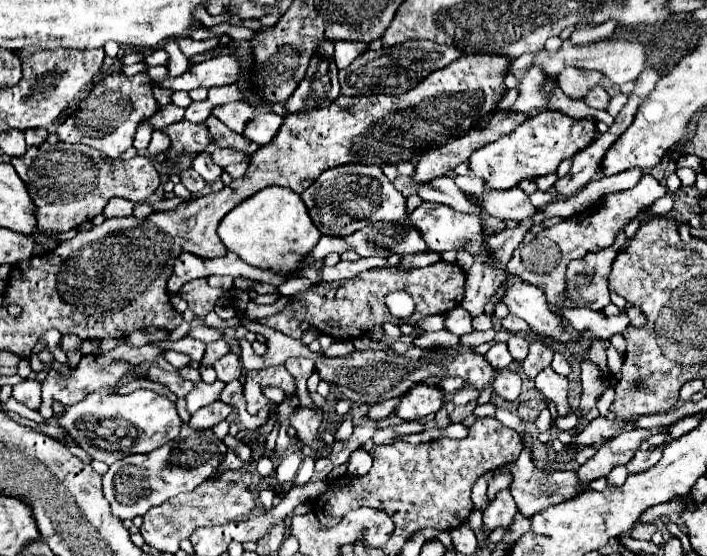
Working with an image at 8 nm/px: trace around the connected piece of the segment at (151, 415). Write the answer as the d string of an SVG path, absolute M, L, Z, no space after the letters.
M108 388L90 392L78 404L68 406L56 422L82 450L108 466L128 454L146 454L170 440L176 440L182 426L176 406L168 398L150 390L134 390L122 396L118 392L108 392Z

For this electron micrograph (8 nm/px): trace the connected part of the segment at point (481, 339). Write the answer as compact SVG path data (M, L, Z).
M493 328L485 332L473 331L469 334L465 334L461 336L460 343L477 347L483 343L492 341L495 335L496 335L496 331Z

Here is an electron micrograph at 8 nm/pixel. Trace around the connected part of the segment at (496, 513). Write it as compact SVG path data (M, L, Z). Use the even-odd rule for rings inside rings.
M510 488L506 490L500 490L494 498L494 502L484 510L482 514L482 520L484 520L484 526L494 530L494 528L506 528L514 522L514 514L516 514L516 502L510 494Z

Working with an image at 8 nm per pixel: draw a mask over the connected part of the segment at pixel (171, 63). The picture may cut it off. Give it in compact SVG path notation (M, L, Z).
M169 40L162 47L169 55L167 68L172 77L177 77L189 69L190 64L188 58L182 54L176 42Z

